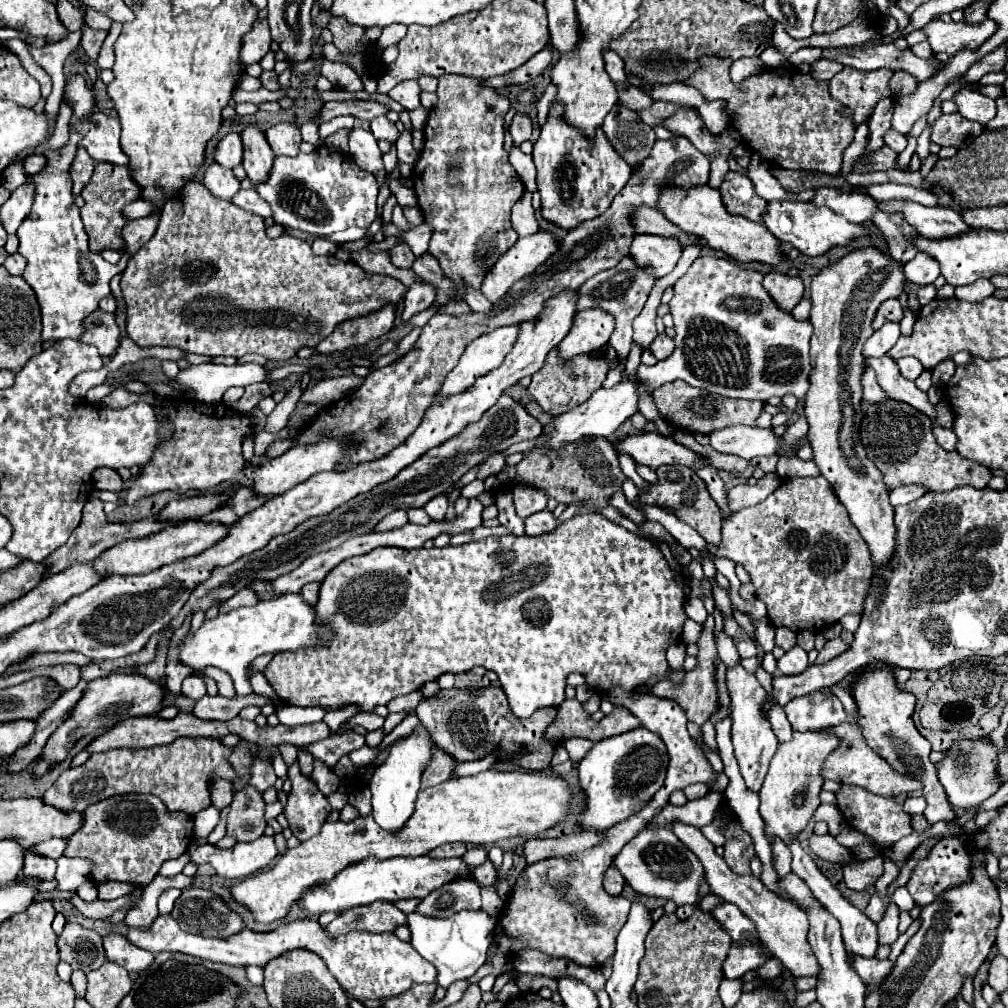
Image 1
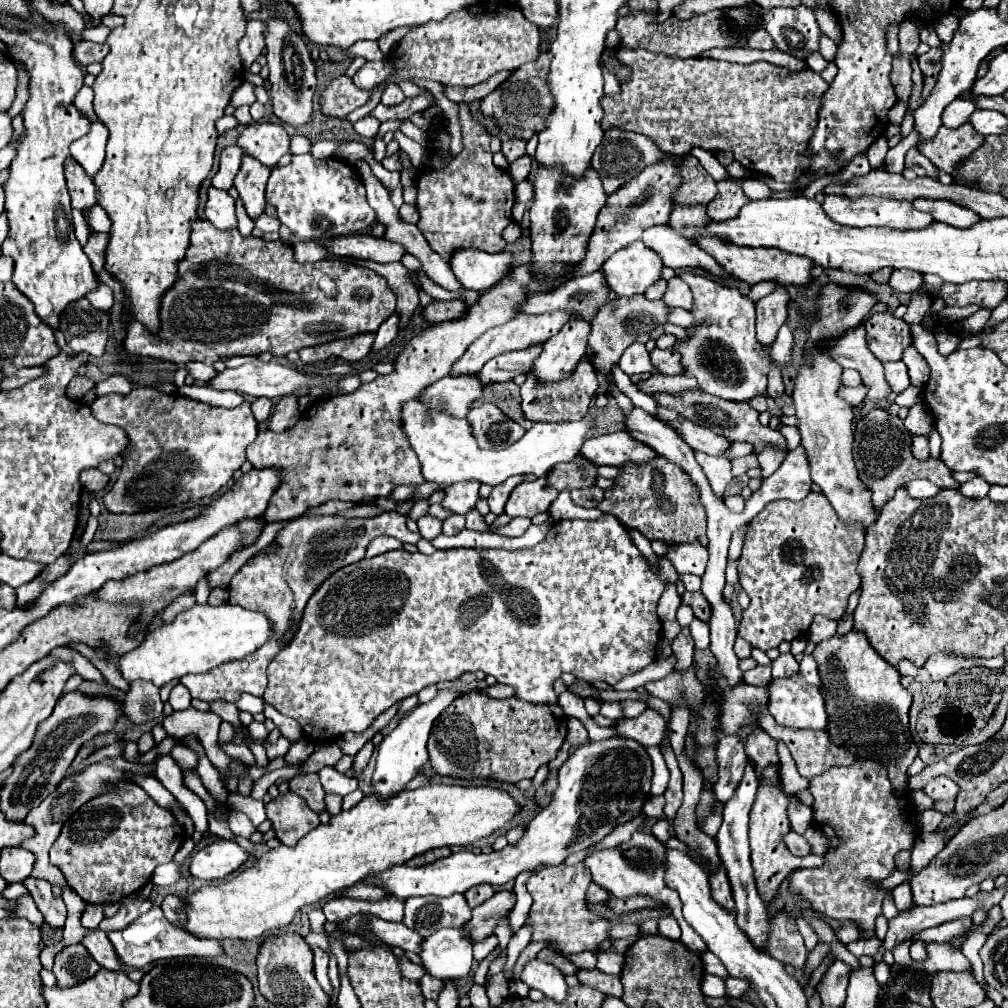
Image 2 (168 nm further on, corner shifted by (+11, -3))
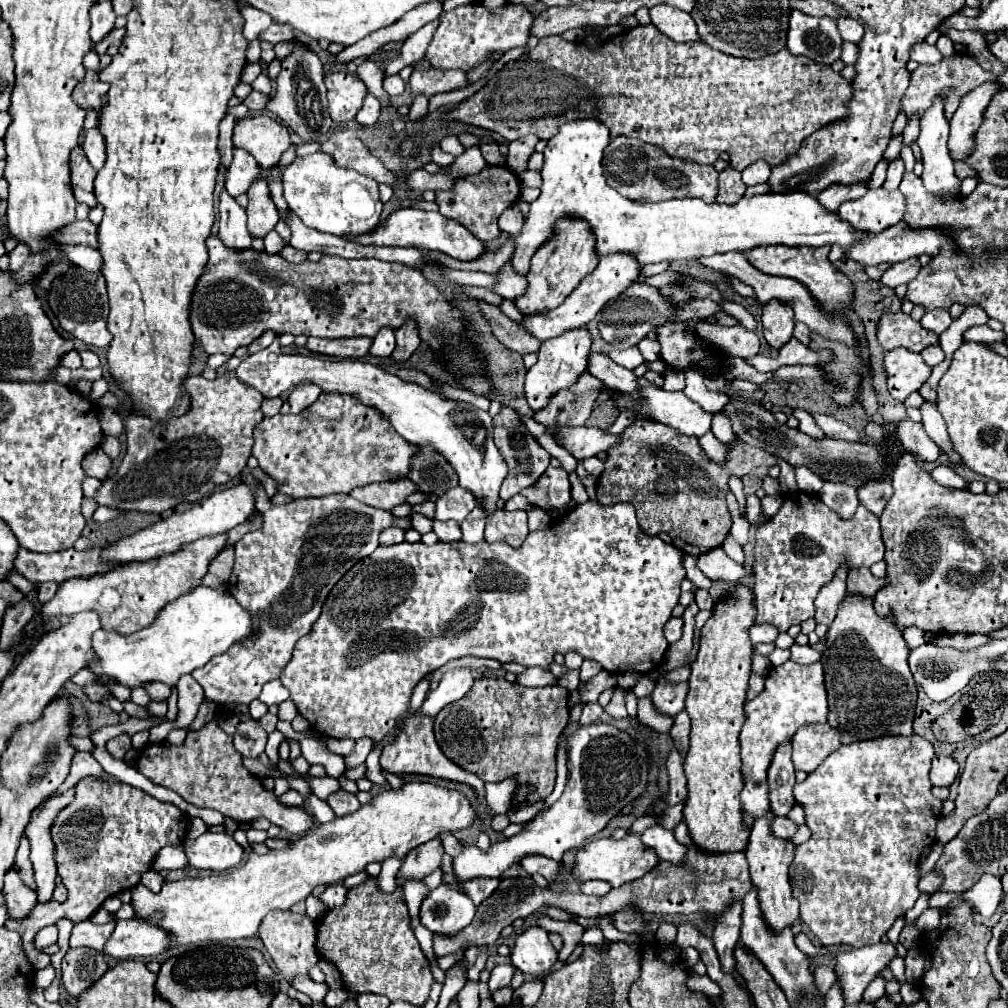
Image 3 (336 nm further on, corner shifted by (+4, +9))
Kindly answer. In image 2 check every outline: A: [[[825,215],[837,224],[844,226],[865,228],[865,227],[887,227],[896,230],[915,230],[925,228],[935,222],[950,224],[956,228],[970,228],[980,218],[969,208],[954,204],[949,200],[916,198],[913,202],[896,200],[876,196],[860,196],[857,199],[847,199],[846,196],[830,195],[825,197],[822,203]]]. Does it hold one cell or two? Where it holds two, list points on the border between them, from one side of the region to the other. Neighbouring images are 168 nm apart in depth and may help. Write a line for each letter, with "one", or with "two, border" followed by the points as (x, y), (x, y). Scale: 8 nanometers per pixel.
A: two, border (912, 202), (913, 206), (920, 211), (925, 211), (933, 220)

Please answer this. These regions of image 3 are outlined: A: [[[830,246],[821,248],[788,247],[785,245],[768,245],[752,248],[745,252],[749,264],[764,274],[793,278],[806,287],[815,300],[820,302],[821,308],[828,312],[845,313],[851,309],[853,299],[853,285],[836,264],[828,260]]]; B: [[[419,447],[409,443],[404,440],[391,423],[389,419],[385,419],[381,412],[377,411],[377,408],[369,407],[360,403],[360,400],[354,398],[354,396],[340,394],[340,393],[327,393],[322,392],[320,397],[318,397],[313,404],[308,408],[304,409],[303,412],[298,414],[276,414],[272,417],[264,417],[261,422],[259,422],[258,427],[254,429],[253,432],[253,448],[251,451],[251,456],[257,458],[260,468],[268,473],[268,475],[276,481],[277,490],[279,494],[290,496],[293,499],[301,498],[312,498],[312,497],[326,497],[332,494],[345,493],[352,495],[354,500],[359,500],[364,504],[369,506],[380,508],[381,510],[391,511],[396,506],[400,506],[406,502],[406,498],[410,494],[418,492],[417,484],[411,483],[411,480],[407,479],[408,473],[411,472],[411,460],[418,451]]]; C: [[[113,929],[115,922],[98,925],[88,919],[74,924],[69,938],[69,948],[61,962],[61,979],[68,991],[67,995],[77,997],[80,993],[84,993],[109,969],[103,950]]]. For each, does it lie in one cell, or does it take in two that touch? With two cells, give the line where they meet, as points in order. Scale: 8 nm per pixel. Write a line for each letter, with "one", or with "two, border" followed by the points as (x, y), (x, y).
A: one
B: two, border (406, 479), (395, 478), (387, 481), (367, 483), (363, 486), (356, 486), (351, 493)
C: two, border (69, 947), (87, 946), (102, 952)

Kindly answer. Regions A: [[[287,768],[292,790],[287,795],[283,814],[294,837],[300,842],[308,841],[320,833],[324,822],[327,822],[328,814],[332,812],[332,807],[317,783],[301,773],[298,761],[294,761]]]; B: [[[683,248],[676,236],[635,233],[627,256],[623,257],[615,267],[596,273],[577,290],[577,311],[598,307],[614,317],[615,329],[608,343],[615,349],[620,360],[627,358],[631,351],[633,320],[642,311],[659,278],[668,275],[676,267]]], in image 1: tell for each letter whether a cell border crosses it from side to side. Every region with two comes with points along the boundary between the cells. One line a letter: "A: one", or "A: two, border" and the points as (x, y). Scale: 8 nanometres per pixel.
A: one
B: two, border (629, 253), (640, 265), (645, 266), (655, 276), (659, 277)

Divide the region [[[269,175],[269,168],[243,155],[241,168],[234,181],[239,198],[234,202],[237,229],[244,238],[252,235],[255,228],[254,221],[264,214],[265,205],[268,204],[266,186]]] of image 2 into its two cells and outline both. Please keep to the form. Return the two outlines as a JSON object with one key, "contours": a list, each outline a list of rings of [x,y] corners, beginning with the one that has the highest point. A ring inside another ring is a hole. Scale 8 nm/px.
{"contours":[[[[243,155],[241,168],[235,177],[234,186],[238,190],[239,198],[243,201],[247,216],[253,221],[264,214],[266,186],[270,169],[258,163],[257,160]]],[[[238,198],[235,202],[235,213],[237,216],[237,229],[239,233],[245,237],[252,235],[252,231],[255,228],[254,221],[247,216],[245,212],[245,206],[243,206],[243,201]]]]}

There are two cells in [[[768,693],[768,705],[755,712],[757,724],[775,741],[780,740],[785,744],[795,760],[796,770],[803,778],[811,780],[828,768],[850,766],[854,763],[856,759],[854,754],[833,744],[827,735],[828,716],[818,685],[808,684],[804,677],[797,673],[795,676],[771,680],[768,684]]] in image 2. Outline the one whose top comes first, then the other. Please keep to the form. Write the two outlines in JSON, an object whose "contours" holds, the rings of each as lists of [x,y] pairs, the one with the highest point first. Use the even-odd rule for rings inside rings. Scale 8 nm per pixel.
{"contours":[[[[799,673],[787,678],[771,680],[768,684],[770,716],[777,724],[794,729],[824,730],[828,724],[825,701],[818,685],[808,684]]],[[[764,706],[760,708],[760,711],[756,711],[755,715],[758,720],[760,728],[765,730],[771,738],[775,741],[780,740],[789,749],[793,760],[795,760],[796,770],[799,774],[811,780],[815,776],[820,776],[828,768],[834,768],[834,766],[850,766],[854,763],[856,757],[851,752],[846,751],[841,746],[836,746],[832,743],[832,740],[827,735],[826,729],[824,730],[812,730],[812,729],[794,729],[777,724],[773,716],[770,716],[768,707]]]]}

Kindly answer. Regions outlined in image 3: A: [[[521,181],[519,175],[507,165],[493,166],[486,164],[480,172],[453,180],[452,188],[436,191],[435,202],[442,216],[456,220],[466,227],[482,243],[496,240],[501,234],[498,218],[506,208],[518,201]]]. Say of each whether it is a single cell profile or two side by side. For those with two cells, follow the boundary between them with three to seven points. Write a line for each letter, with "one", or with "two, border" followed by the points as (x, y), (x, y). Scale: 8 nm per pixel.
A: one

